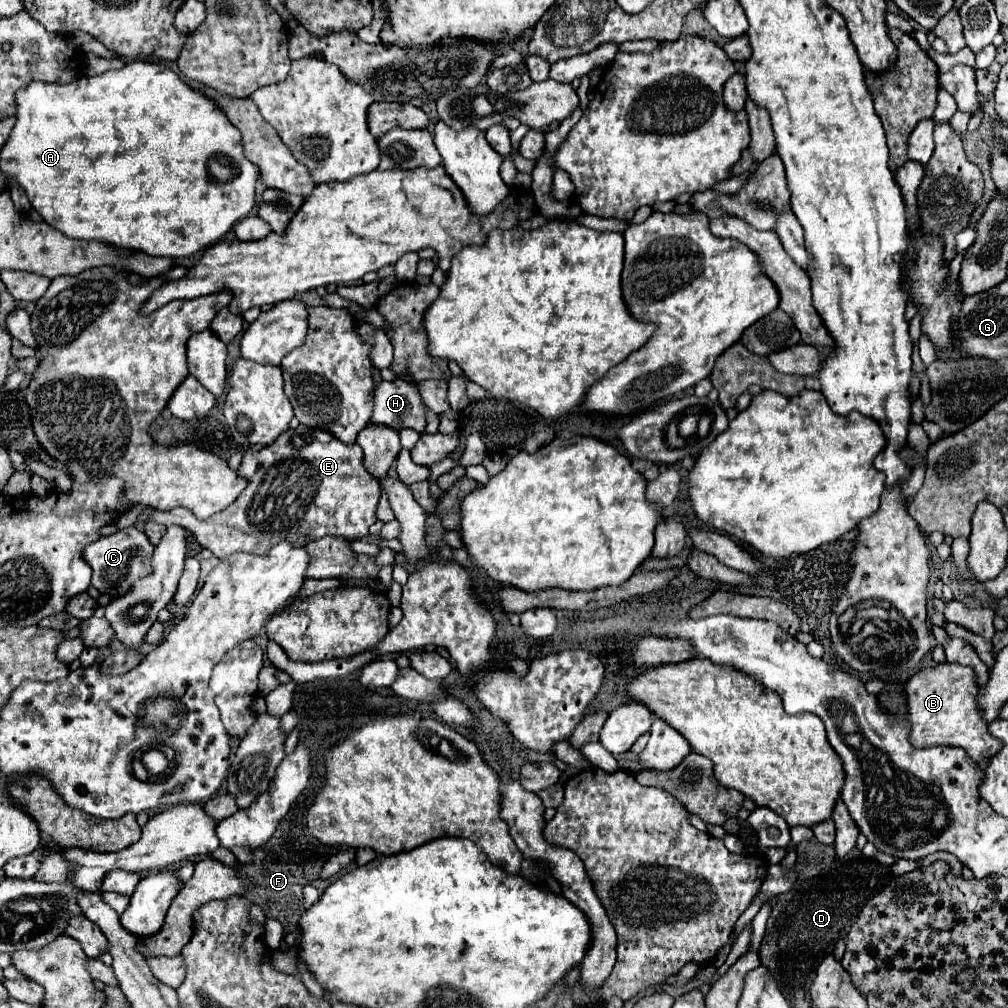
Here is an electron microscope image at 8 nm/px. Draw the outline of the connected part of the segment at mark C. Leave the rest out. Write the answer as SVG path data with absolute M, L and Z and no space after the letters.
M135 526L117 530L115 534L109 534L109 536L101 536L99 540L95 540L83 548L83 558L93 568L91 584L101 594L107 594L111 598L125 594L135 580L139 580L151 572L151 554L153 554L153 546L151 546L149 538L145 536L143 530L139 530Z

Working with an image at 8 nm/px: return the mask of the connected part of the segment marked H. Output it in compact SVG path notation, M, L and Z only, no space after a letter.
M403 380L381 382L373 392L373 402L371 424L381 424L393 430L411 428L423 434L427 426L425 406L415 384Z

